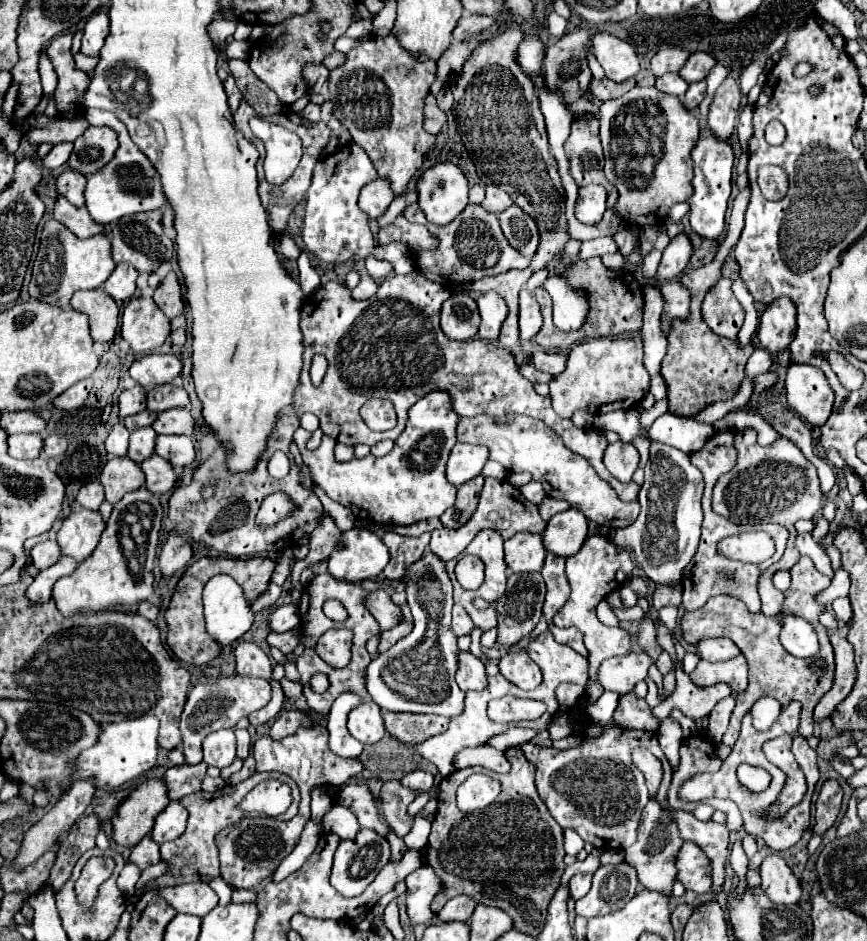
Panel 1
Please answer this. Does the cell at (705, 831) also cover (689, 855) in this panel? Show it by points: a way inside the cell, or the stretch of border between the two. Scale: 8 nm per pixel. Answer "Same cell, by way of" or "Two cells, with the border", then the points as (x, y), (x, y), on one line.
Two cells, with the border (684, 841), (692, 841), (701, 846), (706, 856), (710, 859), (713, 866), (713, 892)

